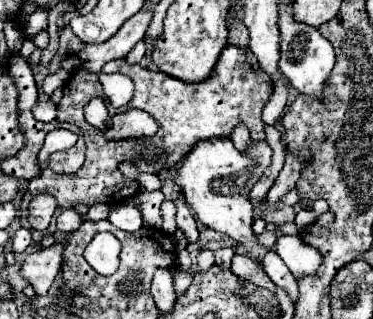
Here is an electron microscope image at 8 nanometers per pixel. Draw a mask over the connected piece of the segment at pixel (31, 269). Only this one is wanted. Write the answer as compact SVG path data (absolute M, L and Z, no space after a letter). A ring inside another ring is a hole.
M60 242L26 256L20 274L32 284L36 295L44 296L48 293L50 284L62 270L62 258L64 258L64 246Z

